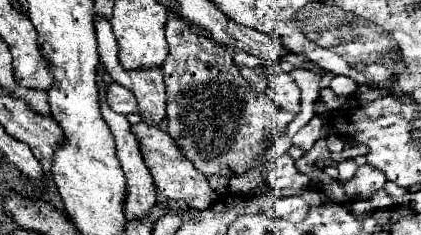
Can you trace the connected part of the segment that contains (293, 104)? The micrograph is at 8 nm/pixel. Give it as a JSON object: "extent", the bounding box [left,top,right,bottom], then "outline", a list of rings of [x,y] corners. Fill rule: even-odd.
{"extent":[267,72,301,114],"outline":[[[279,72],[275,76],[269,76],[269,88],[267,96],[281,108],[293,114],[299,114],[299,102],[301,102],[301,90],[295,84],[295,80],[287,72]]]}

